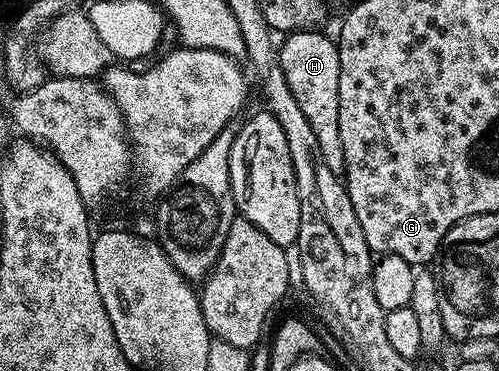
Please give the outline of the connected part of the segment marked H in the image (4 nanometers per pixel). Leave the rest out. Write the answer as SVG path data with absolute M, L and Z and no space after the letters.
M319 29L298 30L287 35L288 39L280 42L280 63L282 72L286 72L286 84L298 100L298 108L310 120L314 128L314 137L318 139L318 148L322 148L322 160L330 172L338 175L344 173L342 156L342 132L338 129L338 76L340 75L340 47Z

